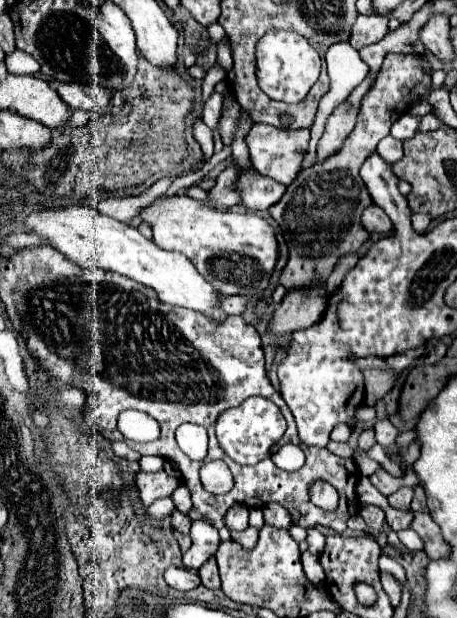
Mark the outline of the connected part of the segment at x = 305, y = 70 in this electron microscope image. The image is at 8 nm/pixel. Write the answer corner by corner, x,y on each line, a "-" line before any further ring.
267,31
255,47
257,57
257,81
259,87
275,101
301,103
309,89
315,85
321,73
319,53
309,45
309,41
295,31

